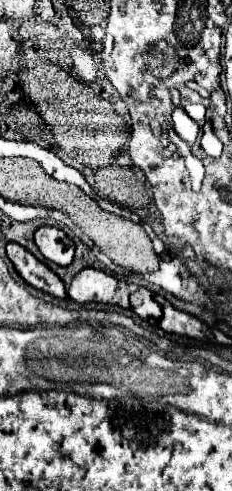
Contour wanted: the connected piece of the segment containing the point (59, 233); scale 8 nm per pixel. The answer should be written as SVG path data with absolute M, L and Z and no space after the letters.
M40 226L34 232L34 242L36 242L40 254L50 262L68 266L74 258L74 242L60 228Z

